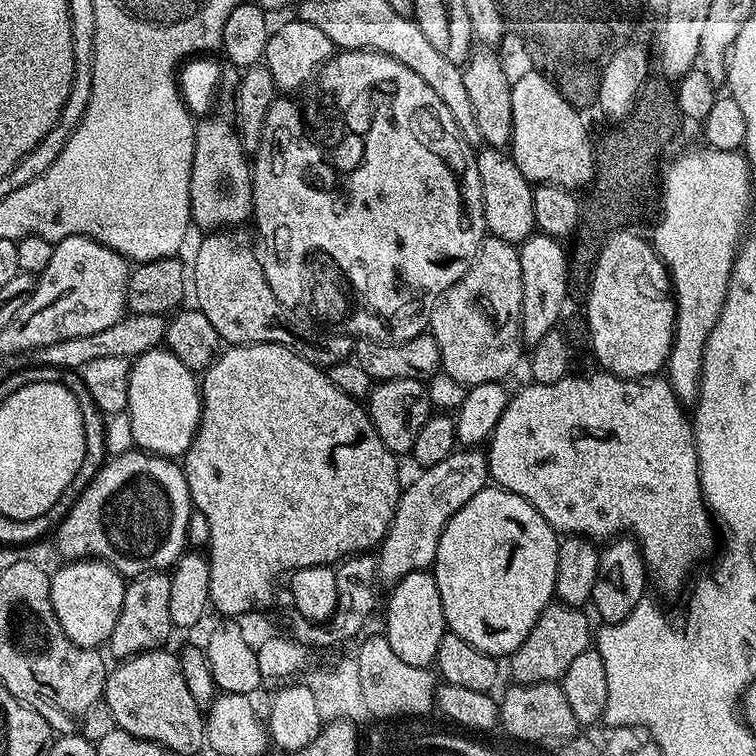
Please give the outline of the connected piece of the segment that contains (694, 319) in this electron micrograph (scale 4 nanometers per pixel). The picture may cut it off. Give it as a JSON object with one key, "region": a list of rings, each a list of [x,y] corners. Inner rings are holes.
{"region":[[[699,146],[693,152],[684,152],[677,160],[663,165],[664,181],[660,188],[660,221],[650,235],[650,243],[668,267],[672,290],[676,301],[676,329],[672,335],[672,353],[668,355],[666,379],[681,402],[692,402],[700,394],[700,371],[704,347],[710,338],[710,330],[720,317],[728,283],[732,277],[732,263],[736,260],[738,245],[745,231],[744,219],[752,204],[752,180],[754,174],[748,169],[748,158],[743,151],[727,152]]]}

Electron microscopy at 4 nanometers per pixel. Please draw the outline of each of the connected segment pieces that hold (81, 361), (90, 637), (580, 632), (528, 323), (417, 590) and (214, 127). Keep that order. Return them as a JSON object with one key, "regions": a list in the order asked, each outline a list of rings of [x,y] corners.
{"regions":[[[[125,314],[114,326],[98,330],[98,334],[86,334],[82,338],[66,338],[66,342],[54,342],[45,348],[35,349],[37,365],[79,370],[94,358],[135,358],[152,348],[161,347],[166,320],[154,314]]],[[[85,558],[61,565],[56,573],[51,573],[50,594],[54,602],[54,614],[58,614],[58,622],[62,630],[66,630],[66,638],[83,648],[99,649],[107,645],[118,622],[118,614],[122,614],[125,577],[104,560]]],[[[553,602],[542,610],[534,630],[526,634],[526,642],[514,650],[507,661],[512,680],[517,684],[550,684],[563,681],[570,662],[578,658],[593,643],[594,628],[588,625],[588,616],[580,608]]],[[[534,234],[519,245],[522,262],[522,310],[520,335],[523,343],[535,346],[546,333],[553,331],[564,312],[564,299],[568,296],[568,256],[559,239]]],[[[431,571],[411,572],[406,578],[391,585],[388,596],[388,613],[384,616],[384,628],[391,649],[409,666],[428,668],[438,654],[438,642],[442,642],[448,623],[442,610],[442,594],[438,594],[438,582]]],[[[213,111],[195,125],[196,145],[192,159],[190,178],[190,202],[192,203],[192,224],[204,230],[228,230],[232,224],[240,224],[252,216],[252,164],[249,153],[244,151],[235,119],[224,112]]]]}

